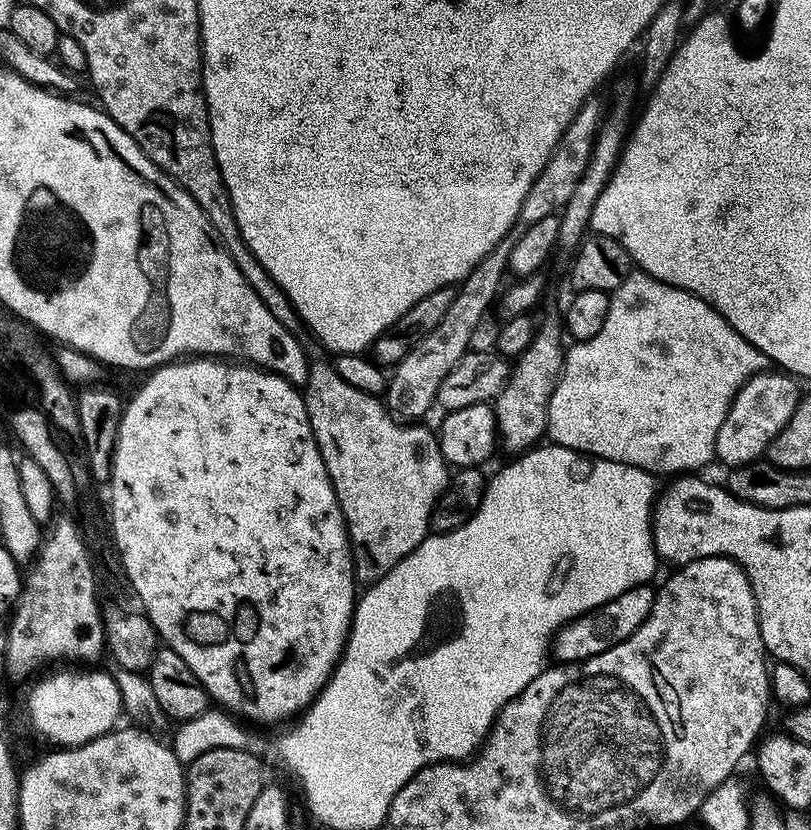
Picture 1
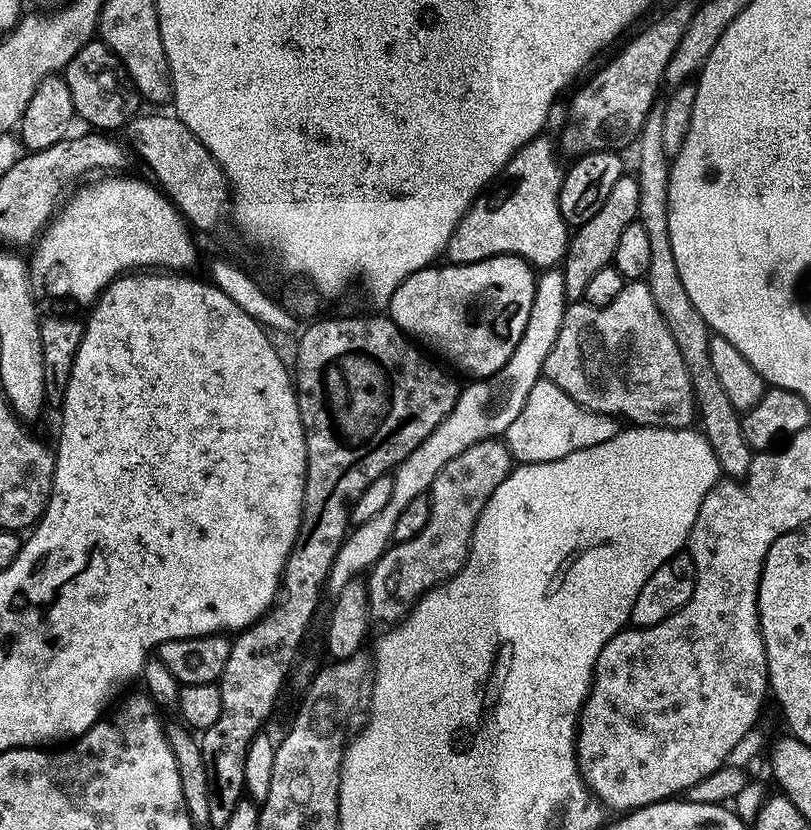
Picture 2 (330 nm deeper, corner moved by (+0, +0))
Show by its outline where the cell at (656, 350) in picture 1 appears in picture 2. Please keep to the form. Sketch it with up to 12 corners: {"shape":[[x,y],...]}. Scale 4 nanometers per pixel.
{"shape":[[541,378],[502,437],[520,464],[610,442],[614,416]]}

